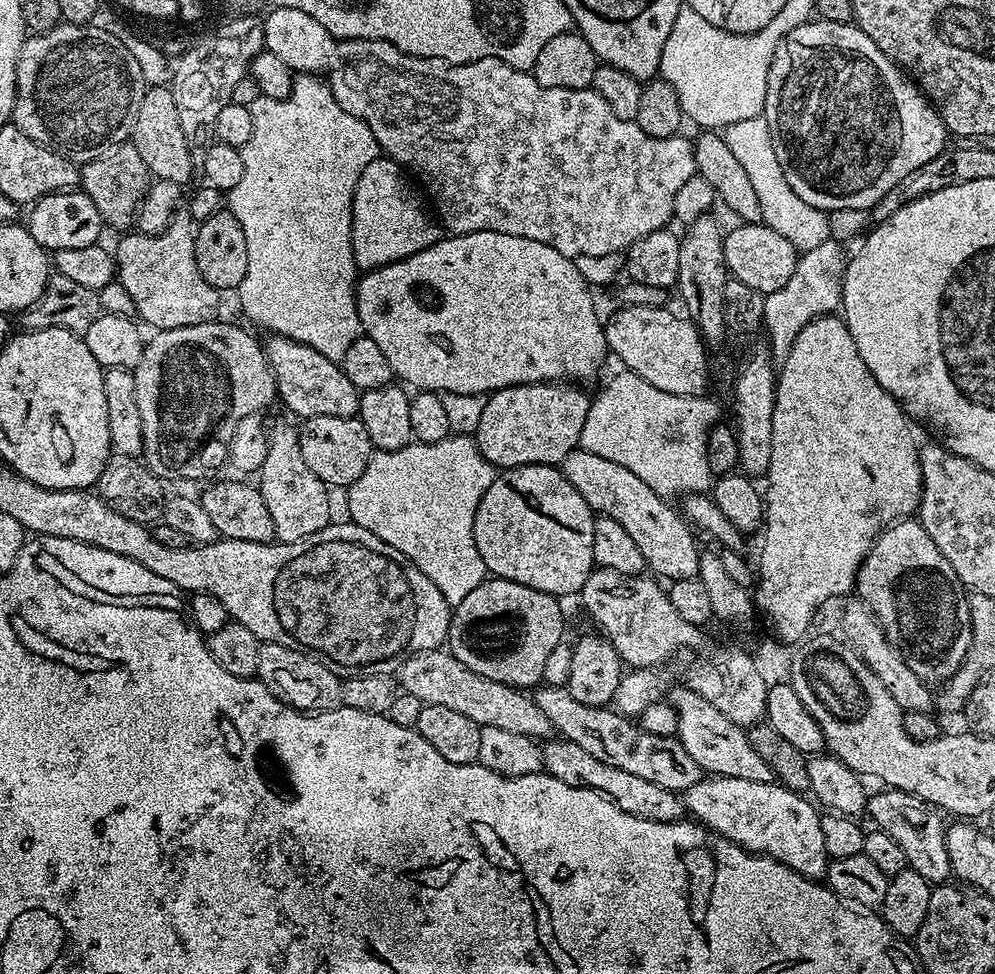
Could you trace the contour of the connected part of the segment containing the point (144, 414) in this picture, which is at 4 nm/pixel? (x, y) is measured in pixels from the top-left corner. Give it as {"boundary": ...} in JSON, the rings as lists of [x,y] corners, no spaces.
{"boundary":[[[213,318],[207,324],[165,328],[147,341],[136,367],[134,394],[142,426],[142,460],[157,474],[169,472],[184,480],[200,480],[228,464],[228,443],[246,414],[263,413],[271,400],[277,399],[274,374],[270,370],[261,341],[255,340],[236,324],[219,324]]]}

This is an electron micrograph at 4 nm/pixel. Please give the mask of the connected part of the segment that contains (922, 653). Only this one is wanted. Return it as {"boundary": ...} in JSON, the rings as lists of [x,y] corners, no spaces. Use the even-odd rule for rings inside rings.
{"boundary":[[[901,518],[877,536],[858,570],[854,592],[871,610],[886,638],[896,647],[898,654],[902,654],[906,666],[910,666],[920,680],[936,686],[960,669],[972,641],[968,596],[958,574],[954,574],[954,566],[942,558],[942,550],[934,546],[934,541],[930,534],[926,534],[919,519]]]}

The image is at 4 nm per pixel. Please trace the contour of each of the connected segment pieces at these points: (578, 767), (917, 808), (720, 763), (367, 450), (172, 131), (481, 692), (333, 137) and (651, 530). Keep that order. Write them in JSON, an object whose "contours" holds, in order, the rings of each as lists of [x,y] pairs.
{"contours":[[[[552,738],[543,745],[542,751],[544,753],[543,771],[549,776],[558,778],[558,782],[566,782],[566,786],[594,790],[599,796],[605,796],[607,800],[614,802],[618,810],[626,810],[626,814],[634,814],[634,818],[670,822],[681,819],[685,815],[684,801],[677,793],[662,790],[662,786],[654,786],[654,782],[645,782],[626,770],[618,770],[606,762],[601,762],[599,758],[594,758],[594,754],[582,750],[578,742]]],[[[887,786],[879,789],[881,792],[873,791],[868,798],[867,815],[872,815],[872,820],[879,831],[890,834],[890,838],[894,838],[894,842],[898,842],[898,847],[902,849],[902,854],[906,854],[906,862],[908,867],[914,869],[918,874],[922,874],[922,878],[926,878],[928,883],[935,886],[943,884],[952,876],[952,867],[950,866],[950,854],[946,854],[946,831],[945,821],[942,819],[941,813],[926,801],[918,799],[914,794],[903,792],[897,788]]],[[[679,686],[666,696],[669,704],[678,710],[678,730],[676,736],[686,746],[686,754],[698,762],[701,773],[730,778],[746,778],[747,781],[770,783],[774,780],[770,766],[762,762],[762,757],[750,746],[747,731],[741,725],[730,722],[726,714],[721,714],[715,706],[710,706],[702,694]]],[[[315,416],[304,420],[299,425],[300,449],[306,466],[322,478],[322,482],[333,489],[347,489],[358,478],[362,478],[362,470],[366,470],[368,459],[374,451],[370,442],[370,434],[366,434],[366,426],[356,416],[350,418],[326,418]]],[[[145,87],[144,97],[138,106],[136,125],[132,127],[130,143],[136,147],[138,154],[142,154],[142,162],[146,162],[149,173],[155,179],[184,186],[194,175],[192,151],[186,146],[186,138],[182,135],[182,122],[178,122],[178,106],[174,106],[171,87]]],[[[435,648],[407,657],[399,665],[398,684],[424,705],[446,706],[470,718],[470,722],[479,724],[481,728],[498,726],[498,730],[530,736],[537,742],[547,741],[554,732],[550,718],[538,710],[535,699],[527,691],[482,678],[482,674],[474,674],[474,670],[462,666],[462,662],[458,662],[458,658],[454,658],[447,650]]],[[[300,74],[292,81],[292,89],[288,96],[281,100],[260,96],[251,107],[254,118],[254,134],[250,134],[250,142],[242,150],[242,166],[246,174],[242,174],[242,182],[234,186],[232,192],[227,193],[227,207],[238,218],[242,226],[242,234],[246,234],[246,278],[242,278],[238,289],[240,295],[240,308],[260,328],[265,328],[265,333],[273,336],[285,336],[299,344],[310,346],[318,350],[318,354],[326,354],[326,358],[340,362],[343,361],[346,350],[350,350],[350,342],[354,342],[362,334],[358,310],[356,309],[356,281],[358,269],[356,259],[352,256],[352,203],[354,202],[354,186],[358,186],[358,178],[362,178],[362,170],[370,166],[381,155],[378,142],[374,134],[370,134],[370,126],[354,114],[346,114],[342,106],[334,98],[327,83],[319,76]]],[[[582,447],[566,454],[562,471],[570,486],[586,498],[593,513],[614,518],[634,538],[634,545],[638,546],[647,567],[657,577],[665,576],[668,582],[698,577],[702,548],[696,545],[697,533],[683,515],[677,509],[675,512],[665,497],[654,494],[638,474],[626,470],[626,466],[618,466],[618,462],[598,458],[598,454],[590,454],[590,450]]]]}

